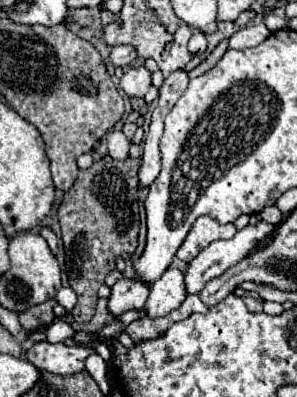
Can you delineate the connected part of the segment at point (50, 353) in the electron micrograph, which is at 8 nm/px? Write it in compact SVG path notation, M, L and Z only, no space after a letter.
M37 342L33 344L23 356L35 364L39 370L47 370L53 374L75 374L85 368L87 356L95 354L93 344L51 344L51 342Z

